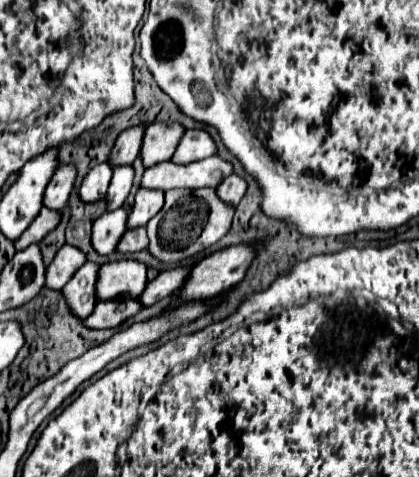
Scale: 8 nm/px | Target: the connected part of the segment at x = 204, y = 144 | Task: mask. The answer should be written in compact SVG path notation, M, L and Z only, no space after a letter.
M188 129L184 133L184 139L180 141L172 161L174 163L192 163L192 161L200 161L206 159L210 155L216 155L216 143L210 137L208 131L204 129Z

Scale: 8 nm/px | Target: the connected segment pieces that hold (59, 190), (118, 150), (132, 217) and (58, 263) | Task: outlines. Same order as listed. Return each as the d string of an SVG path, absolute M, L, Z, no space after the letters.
M64 163L56 169L52 181L46 187L44 193L44 205L50 209L64 209L68 205L68 197L74 189L74 181L76 181L76 165L74 163Z
M140 123L140 125L134 125L134 127L128 127L124 129L116 143L114 143L114 149L110 153L110 165L124 165L124 163L132 163L138 153L140 153L140 141L144 137L144 131L146 131L146 123Z
M138 191L134 207L128 215L128 229L146 225L164 205L164 191Z
M64 245L46 269L46 287L62 289L72 279L72 275L78 271L78 267L84 263L86 259L82 251L76 251L76 247Z

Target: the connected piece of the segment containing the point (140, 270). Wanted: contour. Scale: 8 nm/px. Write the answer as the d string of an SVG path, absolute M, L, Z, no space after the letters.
M120 259L100 267L96 297L104 299L136 299L148 283L148 267L136 259Z

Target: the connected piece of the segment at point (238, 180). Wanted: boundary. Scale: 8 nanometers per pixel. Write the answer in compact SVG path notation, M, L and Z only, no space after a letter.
M234 173L234 175L230 175L228 179L224 179L224 183L220 183L220 187L218 187L218 197L220 197L222 201L230 203L230 205L238 205L238 201L244 197L246 189L248 189L246 179Z

